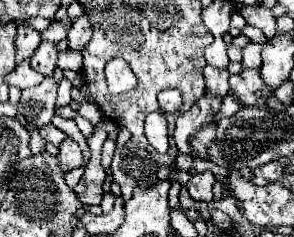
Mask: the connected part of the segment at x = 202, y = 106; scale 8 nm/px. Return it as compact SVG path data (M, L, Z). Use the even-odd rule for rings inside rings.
M202 96L202 100L194 102L194 106L180 114L176 120L176 130L174 130L174 142L180 150L180 154L192 156L192 148L190 148L190 138L206 124L212 122L214 114L220 110L222 100L218 96Z

